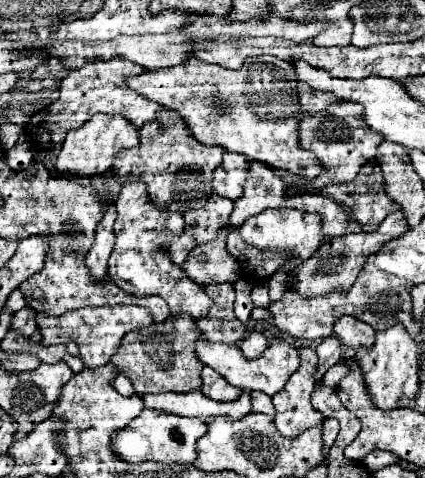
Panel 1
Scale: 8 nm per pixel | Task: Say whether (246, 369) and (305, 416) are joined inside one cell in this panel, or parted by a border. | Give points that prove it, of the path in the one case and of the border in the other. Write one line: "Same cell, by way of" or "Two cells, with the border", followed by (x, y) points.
Two cells, with the border (272, 397), (284, 388), (290, 376), (298, 369), (300, 365), (299, 349)

